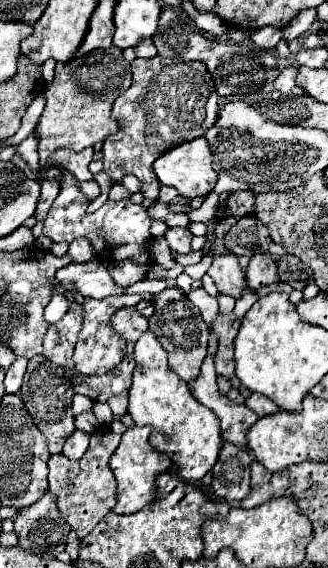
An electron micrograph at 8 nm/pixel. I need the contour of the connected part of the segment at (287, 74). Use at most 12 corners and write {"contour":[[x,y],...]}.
{"contour":[[284,68],[274,80],[282,94],[304,96],[296,84],[298,68]]}

